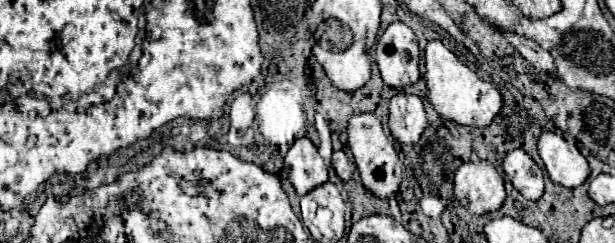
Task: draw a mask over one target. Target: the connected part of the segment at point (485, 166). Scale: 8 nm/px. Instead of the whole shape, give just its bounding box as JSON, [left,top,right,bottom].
[454,160,504,214]

